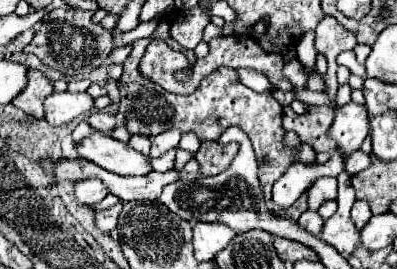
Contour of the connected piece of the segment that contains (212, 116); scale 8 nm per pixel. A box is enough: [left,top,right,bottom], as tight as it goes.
[119,21,315,221]

